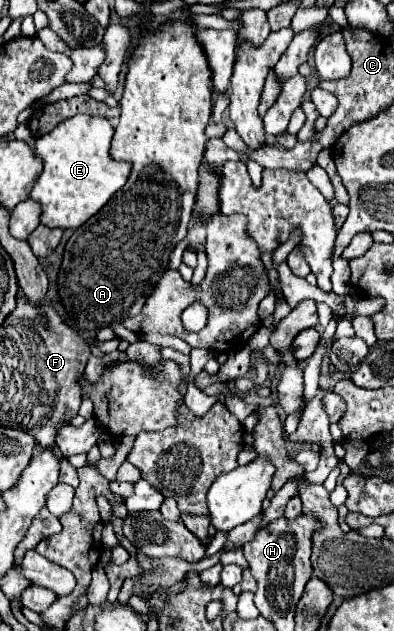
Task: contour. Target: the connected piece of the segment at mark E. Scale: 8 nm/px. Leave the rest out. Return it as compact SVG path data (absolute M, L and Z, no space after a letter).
M78 114L52 132L36 138L36 152L44 160L44 170L38 176L30 198L42 204L42 224L50 228L78 228L92 218L128 180L128 162L110 158L110 140L114 128L102 116Z

